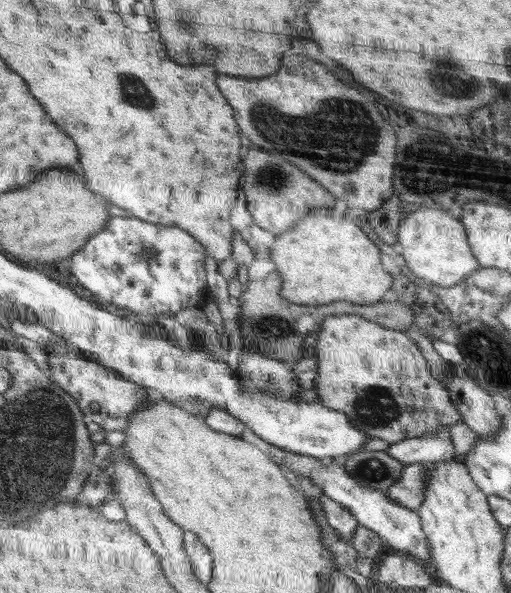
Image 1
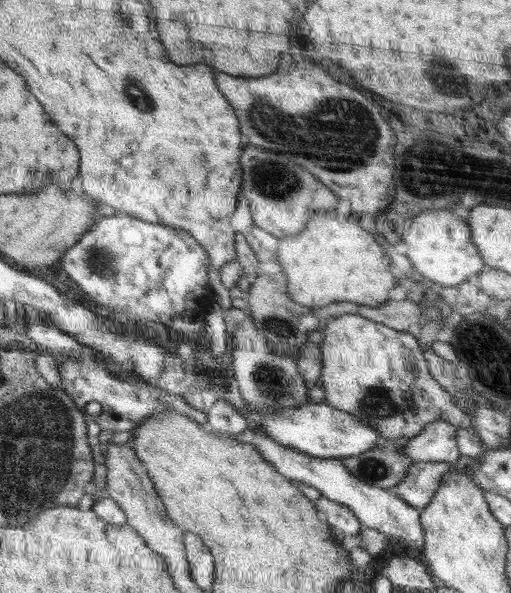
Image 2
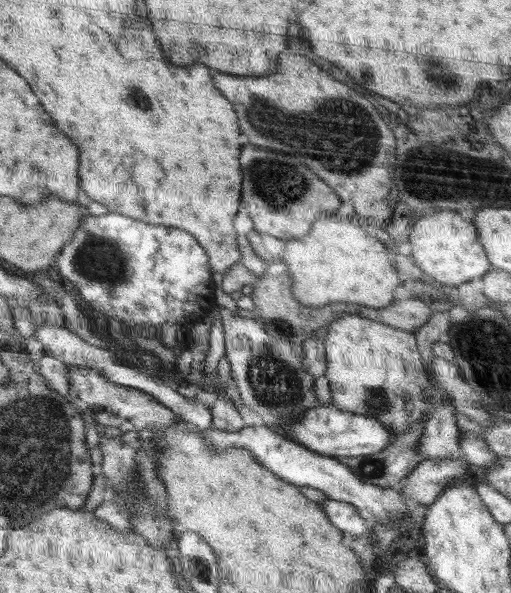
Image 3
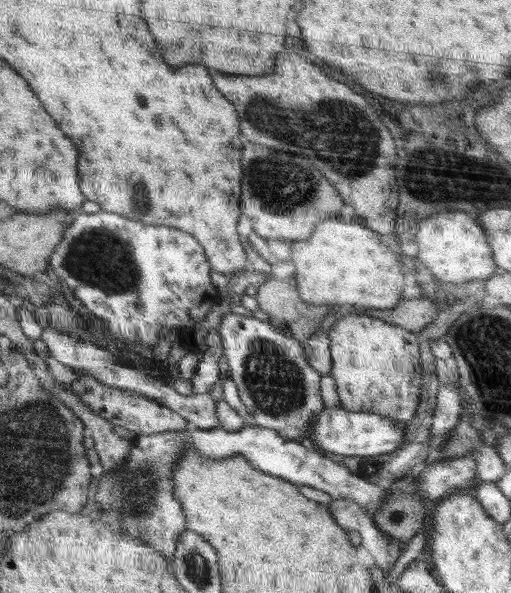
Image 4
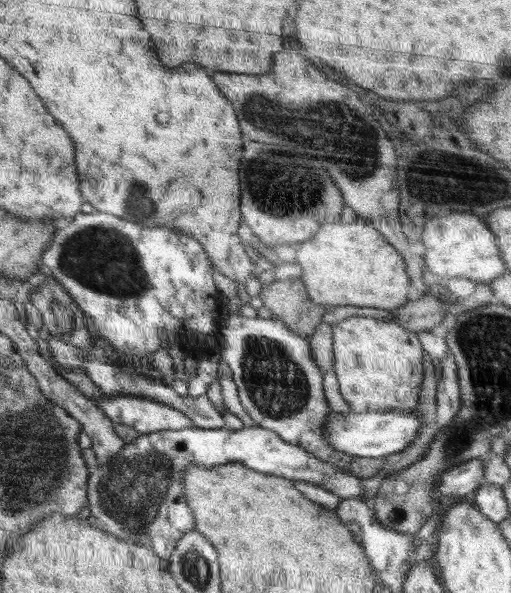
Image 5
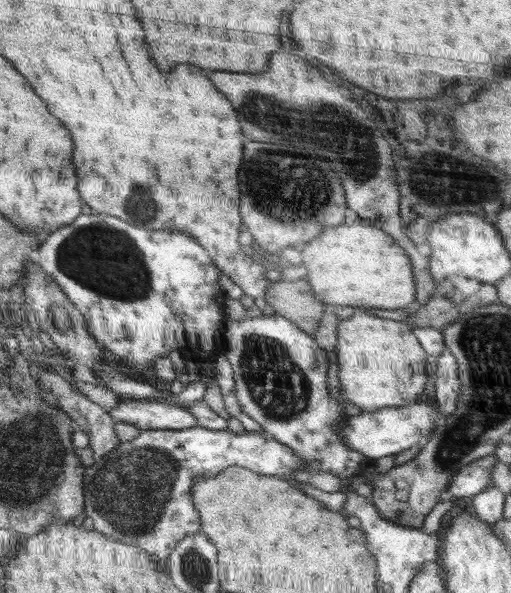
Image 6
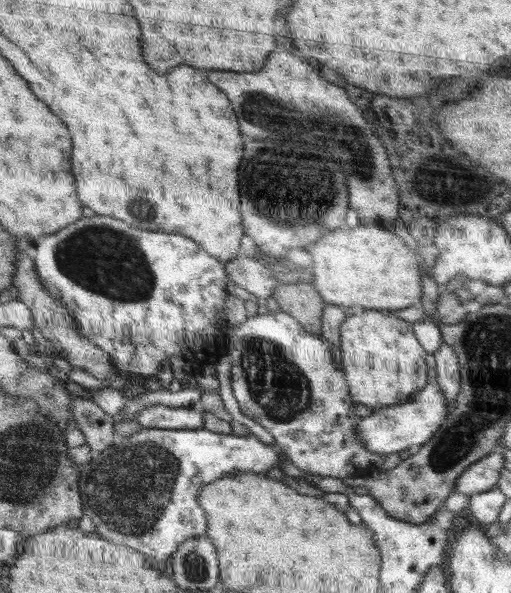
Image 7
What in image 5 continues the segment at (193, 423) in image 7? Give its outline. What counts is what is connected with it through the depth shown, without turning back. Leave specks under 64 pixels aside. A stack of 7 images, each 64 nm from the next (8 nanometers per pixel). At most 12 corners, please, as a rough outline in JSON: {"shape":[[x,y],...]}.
{"shape":[[116,394],[94,400],[140,434],[193,426],[178,409]]}

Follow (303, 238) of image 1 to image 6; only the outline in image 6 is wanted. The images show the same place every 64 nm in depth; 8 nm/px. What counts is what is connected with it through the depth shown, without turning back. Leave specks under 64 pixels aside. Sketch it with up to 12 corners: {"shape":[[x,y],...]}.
{"shape":[[359,220],[302,252],[326,307],[415,301],[406,252]]}

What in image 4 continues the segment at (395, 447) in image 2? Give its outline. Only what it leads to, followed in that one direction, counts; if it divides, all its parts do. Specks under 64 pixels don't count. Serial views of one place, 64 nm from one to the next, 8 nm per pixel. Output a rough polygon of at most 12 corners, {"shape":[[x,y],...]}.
{"shape":[[441,311],[417,336],[423,388],[406,440],[388,454],[341,461],[366,482],[388,488],[426,462],[440,383],[430,340],[455,317]]}

